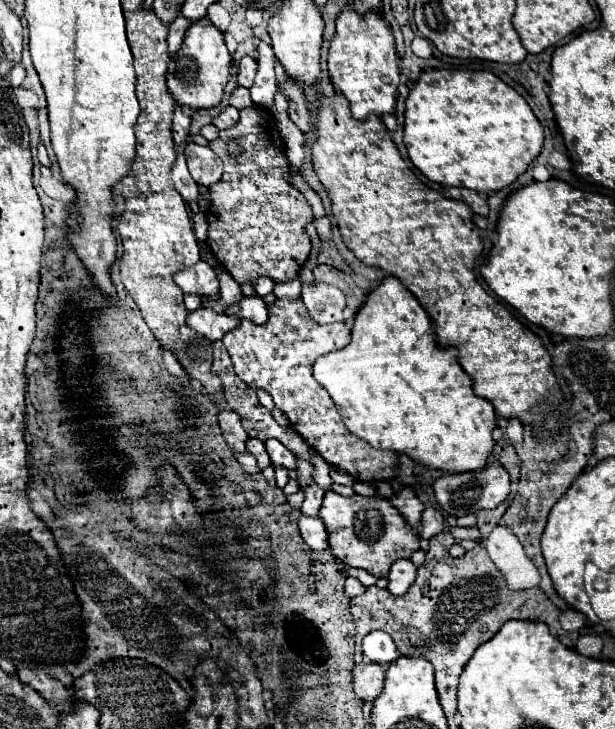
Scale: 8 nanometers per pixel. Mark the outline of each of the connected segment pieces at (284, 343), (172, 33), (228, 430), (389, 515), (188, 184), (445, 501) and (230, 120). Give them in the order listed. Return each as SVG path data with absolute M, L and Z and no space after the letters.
M297 297L295 301L281 301L277 299L273 307L269 307L269 321L265 325L255 325L251 321L241 321L241 325L237 329L233 329L231 333L227 333L227 337L223 337L223 345L227 347L231 359L233 359L233 367L235 373L239 375L241 381L245 381L251 389L265 389L269 391L269 395L275 401L275 407L281 409L289 423L293 425L293 429L333 467L343 469L345 473L349 473L353 479L369 483L369 485L377 485L381 481L395 481L397 479L397 469L399 469L399 455L395 451L381 451L381 449L373 449L367 441L355 437L353 433L349 433L349 429L345 427L345 423L341 421L341 415L335 407L335 403L331 401L329 393L313 379L313 363L315 359L329 355L331 351L343 349L351 339L351 327L347 323L335 323L335 325L315 325L303 305L303 301Z
M179 15L173 23L171 23L171 27L169 27L169 51L171 53L175 53L179 47L181 47L181 43L183 43L183 37L185 37L185 31L191 27L191 19L187 19L187 17L183 17L183 15Z
M219 411L217 419L219 419L221 433L223 433L225 441L231 445L231 449L233 449L235 453L245 453L245 451L247 451L245 443L247 443L247 439L249 439L249 435L247 435L247 431L245 431L243 425L241 425L239 415L233 413L233 411Z
M327 491L321 505L321 519L329 533L329 547L333 555L351 567L361 567L377 577L389 573L389 567L397 559L409 559L419 549L419 539L405 521L405 517L391 505L389 499L373 497L341 497L339 493Z
M179 153L177 155L177 161L173 165L173 183L175 183L175 189L179 191L179 195L191 205L195 207L197 205L197 195L199 195L199 187L197 183L193 181L189 169L187 169L187 163L185 163L185 155Z
M491 461L479 471L443 473L431 485L433 485L435 497L437 497L443 513L445 513L445 517L449 517L449 515L461 517L467 513L477 513L479 509L493 509L499 503L503 503L505 497L509 495L509 473L501 463Z
M227 107L217 119L213 119L213 125L219 129L229 129L239 120L239 110L235 107Z

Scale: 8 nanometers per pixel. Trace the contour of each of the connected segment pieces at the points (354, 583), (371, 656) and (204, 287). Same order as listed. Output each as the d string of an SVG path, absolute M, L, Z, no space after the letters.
M347 577L347 581L345 581L345 593L347 593L349 597L361 595L365 589L367 589L367 587L365 587L361 581L357 581L355 577Z
M371 631L363 639L363 655L371 663L389 665L389 663L397 661L399 651L397 651L395 641L391 639L391 635L387 635L383 631Z
M199 261L193 267L177 271L173 279L183 293L193 293L199 297L213 297L219 293L219 279L213 267L207 265L205 261Z

